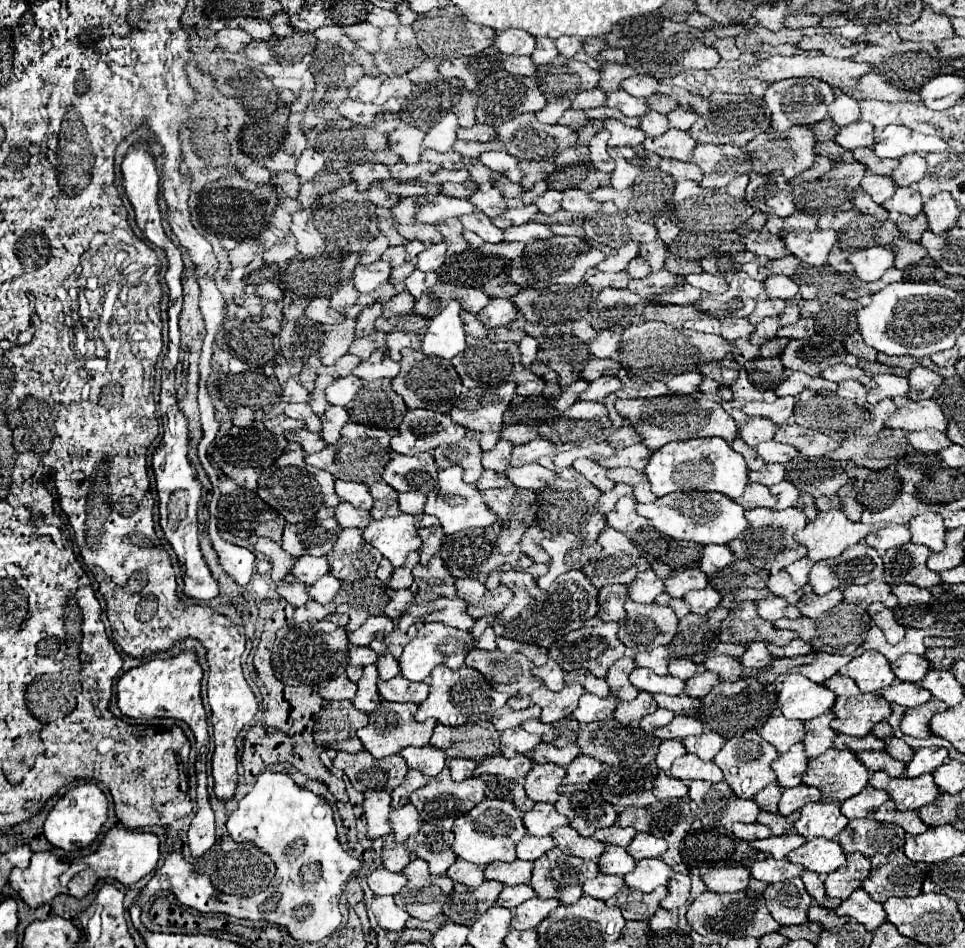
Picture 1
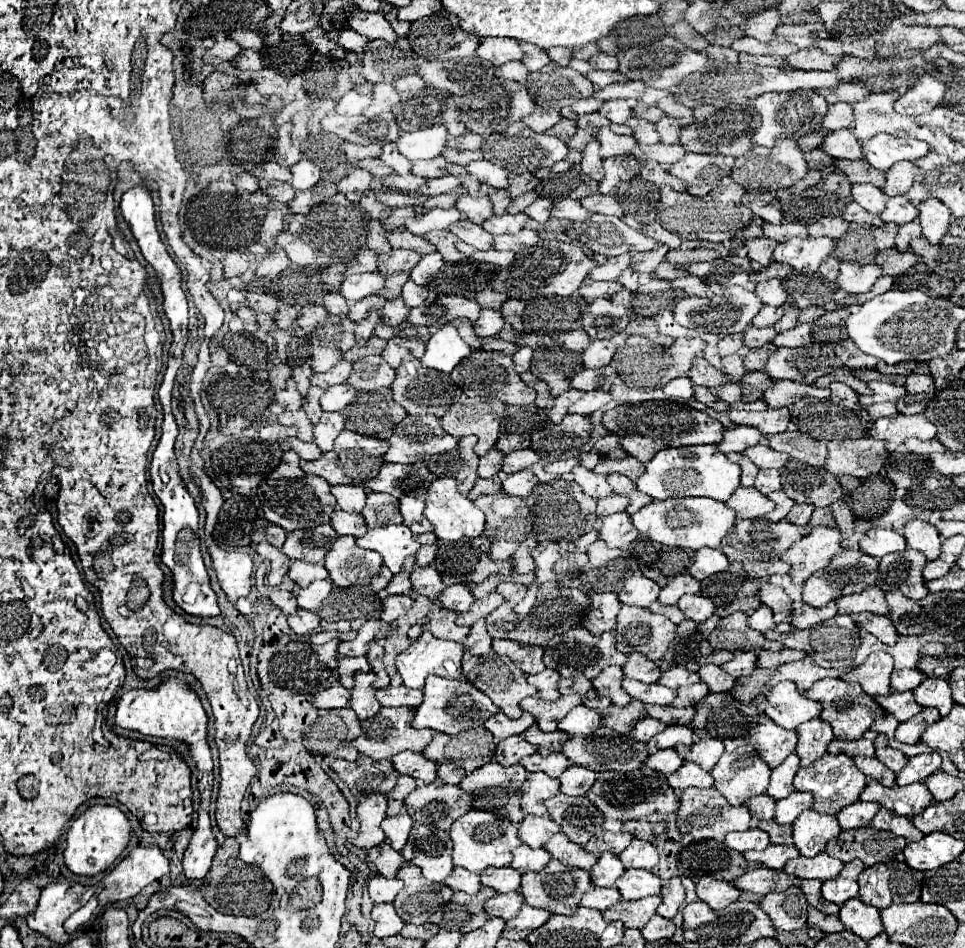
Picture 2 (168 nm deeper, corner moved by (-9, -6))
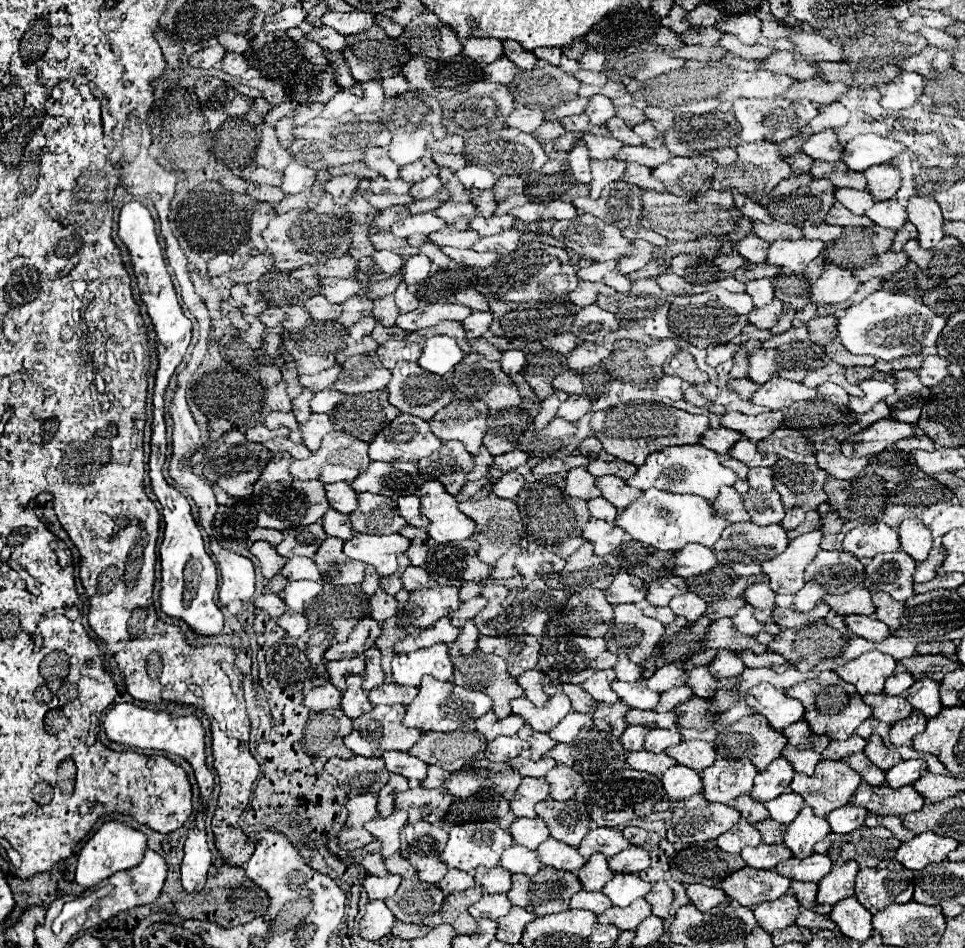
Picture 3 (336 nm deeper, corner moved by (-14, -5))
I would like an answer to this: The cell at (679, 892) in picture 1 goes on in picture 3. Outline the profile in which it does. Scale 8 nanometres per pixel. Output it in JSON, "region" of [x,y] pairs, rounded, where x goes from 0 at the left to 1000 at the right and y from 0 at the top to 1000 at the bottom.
{"region":[[[678,930],[676,932],[676,939],[669,943],[669,951],[676,956],[676,964],[678,966],[682,966],[682,968],[686,968],[686,970],[690,970],[694,964],[692,964],[692,960],[694,960],[694,956],[696,956],[696,939],[692,937],[692,932],[690,930]]]}

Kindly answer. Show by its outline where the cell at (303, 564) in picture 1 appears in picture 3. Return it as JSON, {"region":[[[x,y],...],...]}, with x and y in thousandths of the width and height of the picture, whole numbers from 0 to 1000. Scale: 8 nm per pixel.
{"region":[[[298,589],[290,605],[298,612],[332,612],[332,603],[323,589]]]}

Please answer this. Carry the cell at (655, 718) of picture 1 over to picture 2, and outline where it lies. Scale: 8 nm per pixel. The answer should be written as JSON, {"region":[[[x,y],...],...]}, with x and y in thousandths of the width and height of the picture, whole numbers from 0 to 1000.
{"region":[[[668,756],[664,758],[658,769],[656,769],[656,775],[660,782],[673,782],[677,775],[681,775],[685,769],[689,769],[689,763],[687,761],[681,761],[681,758],[675,758],[675,756]]]}

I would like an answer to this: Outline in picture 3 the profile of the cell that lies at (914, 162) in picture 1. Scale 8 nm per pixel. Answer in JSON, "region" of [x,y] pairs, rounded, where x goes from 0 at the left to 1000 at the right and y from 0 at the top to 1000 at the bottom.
{"region":[[[910,173],[906,177],[899,177],[895,179],[895,186],[899,192],[897,200],[902,200],[906,211],[922,211],[931,203],[933,196],[931,181],[920,173]]]}

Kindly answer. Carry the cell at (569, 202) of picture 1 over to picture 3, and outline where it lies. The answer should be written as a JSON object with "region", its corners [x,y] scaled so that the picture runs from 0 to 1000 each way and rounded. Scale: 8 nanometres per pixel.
{"region":[[[570,213],[562,226],[562,230],[574,230],[574,232],[589,232],[589,230],[595,230],[599,224],[593,215],[587,215],[587,213]]]}

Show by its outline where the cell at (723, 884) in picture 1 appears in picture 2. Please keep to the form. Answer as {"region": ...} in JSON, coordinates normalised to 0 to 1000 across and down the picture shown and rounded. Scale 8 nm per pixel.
{"region":[[[731,923],[722,929],[722,944],[737,959],[751,959],[755,953],[764,950],[770,944],[770,940],[764,938],[758,929],[745,929]]]}

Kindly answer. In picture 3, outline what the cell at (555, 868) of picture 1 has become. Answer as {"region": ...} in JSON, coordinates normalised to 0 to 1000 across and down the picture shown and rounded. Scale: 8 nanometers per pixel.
{"region":[[[564,914],[553,924],[531,922],[531,937],[524,945],[533,956],[539,956],[549,964],[566,966],[589,960],[591,945],[599,939],[603,939],[603,932],[597,922]]]}

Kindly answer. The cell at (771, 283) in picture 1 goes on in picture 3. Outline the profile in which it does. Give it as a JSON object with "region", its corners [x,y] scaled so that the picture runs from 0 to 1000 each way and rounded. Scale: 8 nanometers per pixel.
{"region":[[[779,295],[773,300],[771,308],[779,312],[781,325],[790,325],[802,316],[802,304],[800,304],[798,295]]]}

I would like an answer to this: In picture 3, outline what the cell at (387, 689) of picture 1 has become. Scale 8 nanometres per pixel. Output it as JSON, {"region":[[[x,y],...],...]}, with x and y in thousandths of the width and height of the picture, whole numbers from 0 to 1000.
{"region":[[[394,722],[392,726],[385,726],[381,730],[381,738],[385,743],[419,743],[419,745],[423,745],[431,732],[433,732],[433,726],[415,724],[415,722]]]}

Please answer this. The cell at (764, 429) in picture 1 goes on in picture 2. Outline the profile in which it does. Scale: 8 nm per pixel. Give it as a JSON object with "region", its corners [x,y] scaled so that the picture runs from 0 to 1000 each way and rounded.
{"region":[[[762,448],[758,453],[751,453],[751,461],[745,467],[745,474],[749,478],[758,478],[758,476],[770,478],[772,474],[789,467],[791,461],[793,459],[787,453],[780,453],[780,450],[774,450],[774,448]]]}

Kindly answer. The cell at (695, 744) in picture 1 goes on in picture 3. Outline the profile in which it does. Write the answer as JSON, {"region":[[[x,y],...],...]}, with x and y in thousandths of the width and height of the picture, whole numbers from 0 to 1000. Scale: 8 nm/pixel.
{"region":[[[717,781],[703,785],[698,789],[690,789],[690,795],[696,797],[703,806],[713,808],[721,814],[727,814],[732,808],[740,806],[742,802],[742,791],[738,783],[727,783],[727,781]]]}

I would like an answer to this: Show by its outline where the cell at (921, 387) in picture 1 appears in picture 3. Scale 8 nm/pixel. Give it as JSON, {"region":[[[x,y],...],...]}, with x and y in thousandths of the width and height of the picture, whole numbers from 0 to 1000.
{"region":[[[945,390],[926,392],[926,399],[928,414],[916,420],[922,430],[922,441],[947,447],[953,441],[953,432],[960,426],[964,411],[951,401],[951,395]]]}

